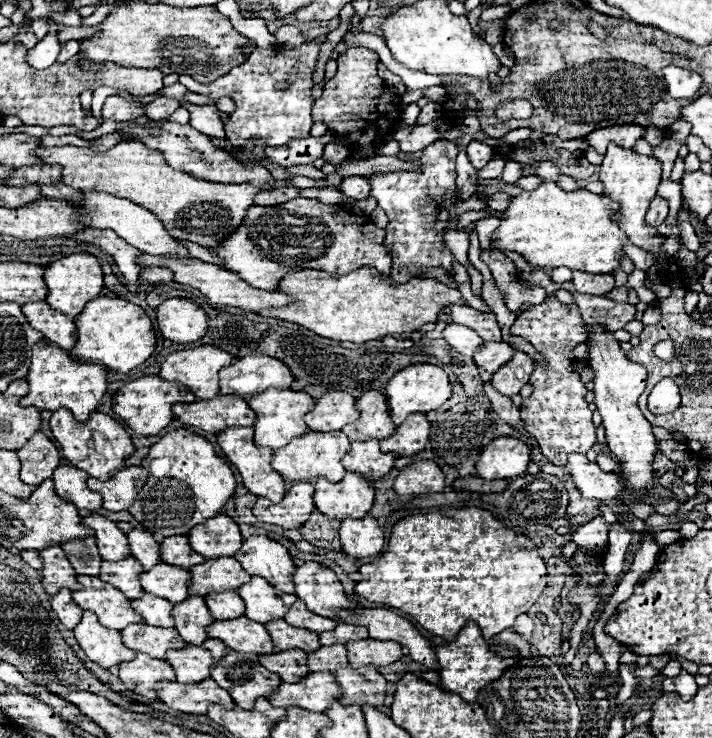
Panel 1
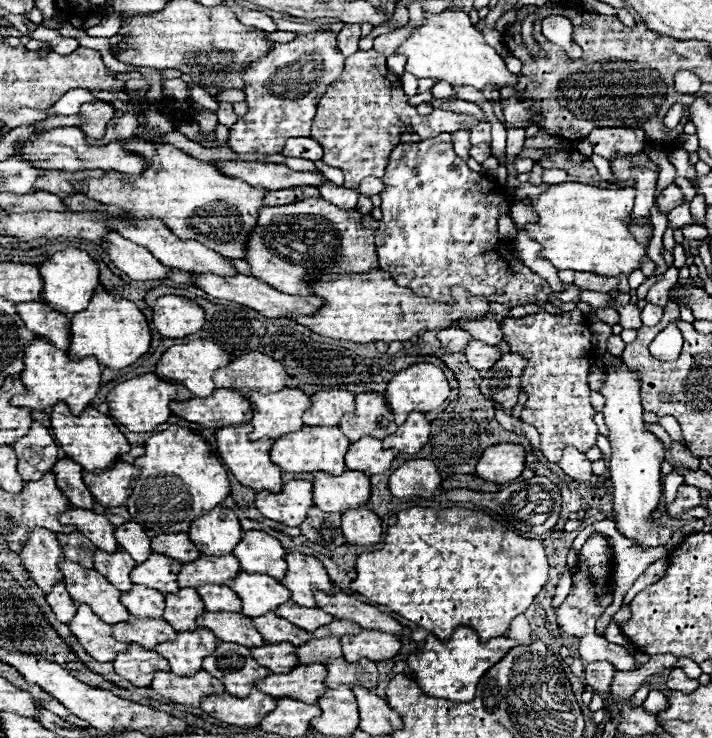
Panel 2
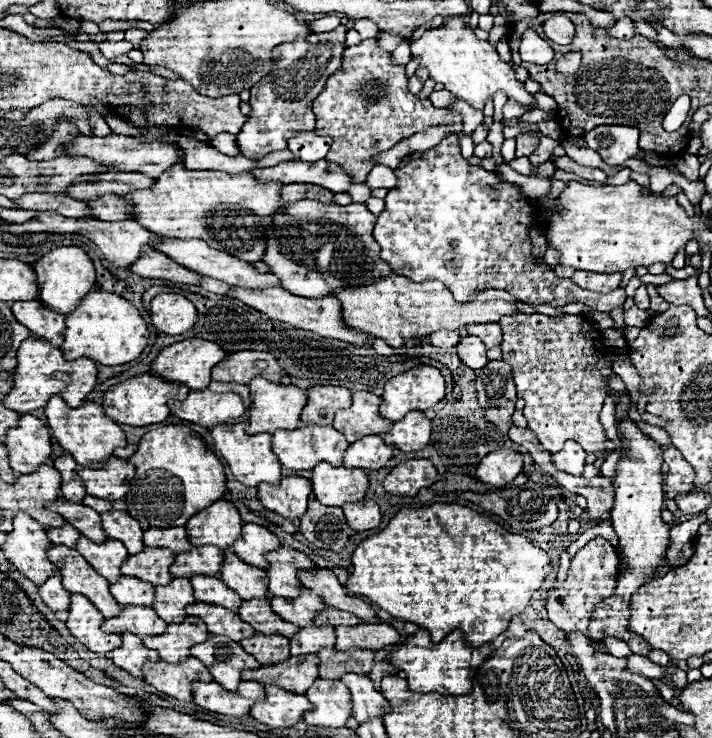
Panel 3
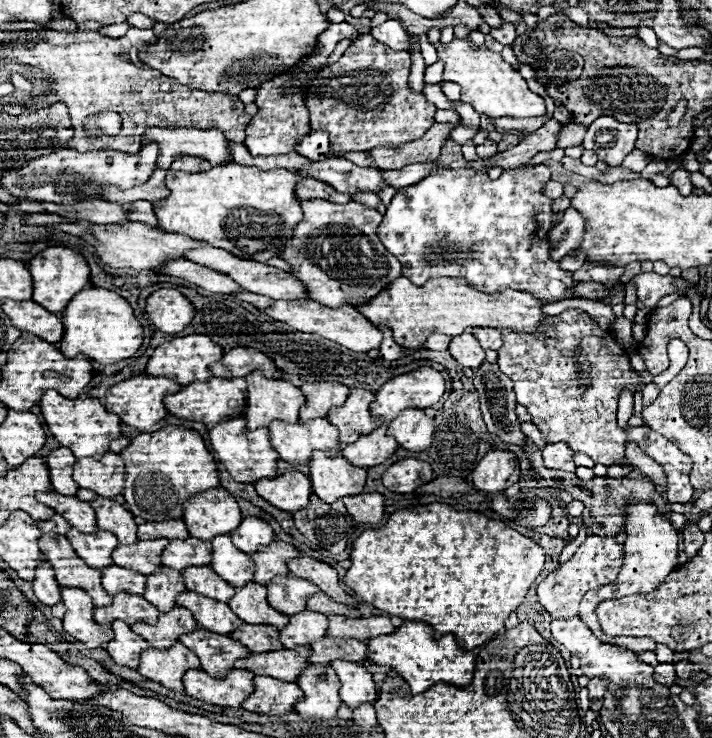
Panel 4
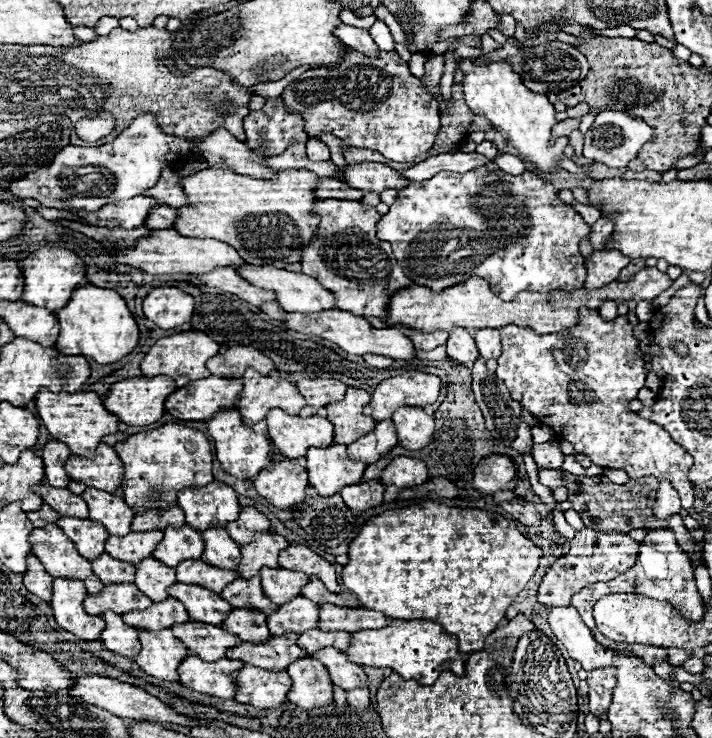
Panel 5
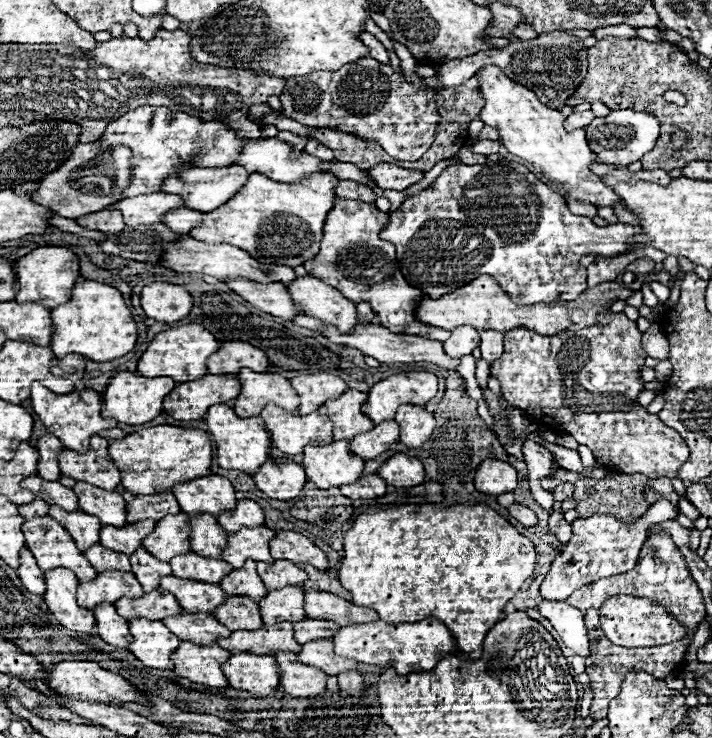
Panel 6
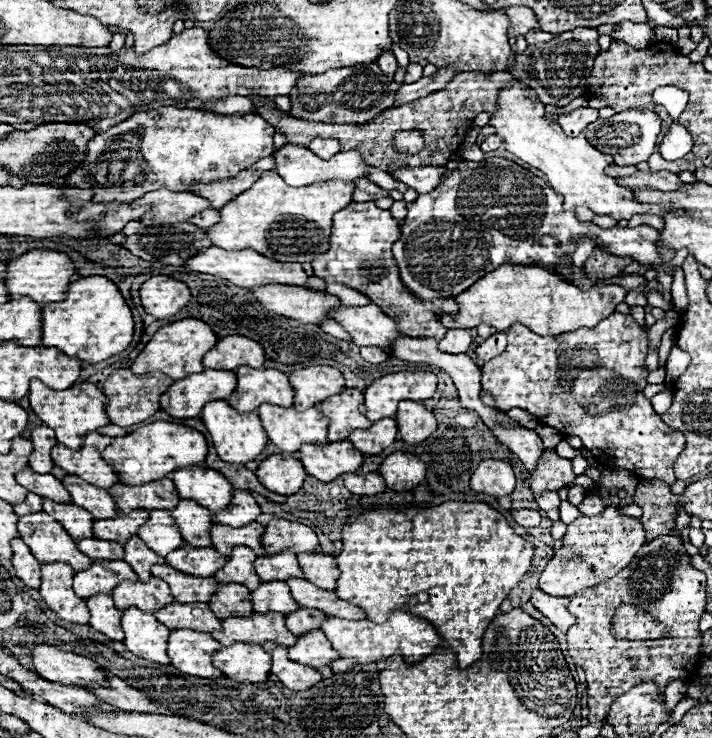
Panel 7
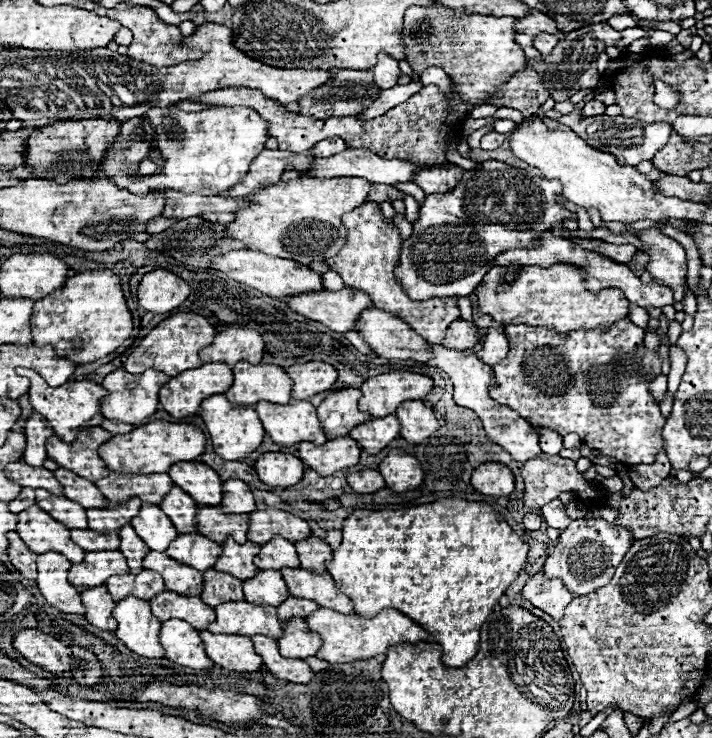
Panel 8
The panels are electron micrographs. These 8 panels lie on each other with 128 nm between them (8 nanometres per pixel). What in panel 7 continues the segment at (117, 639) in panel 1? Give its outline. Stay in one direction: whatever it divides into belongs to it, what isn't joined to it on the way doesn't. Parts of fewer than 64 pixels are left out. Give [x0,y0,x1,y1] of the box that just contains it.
[40,562,90,624]

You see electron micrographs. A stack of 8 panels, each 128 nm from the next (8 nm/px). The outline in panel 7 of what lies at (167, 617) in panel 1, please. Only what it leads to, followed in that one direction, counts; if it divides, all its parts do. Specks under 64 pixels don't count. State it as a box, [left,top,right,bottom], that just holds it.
[78,538,124,560]

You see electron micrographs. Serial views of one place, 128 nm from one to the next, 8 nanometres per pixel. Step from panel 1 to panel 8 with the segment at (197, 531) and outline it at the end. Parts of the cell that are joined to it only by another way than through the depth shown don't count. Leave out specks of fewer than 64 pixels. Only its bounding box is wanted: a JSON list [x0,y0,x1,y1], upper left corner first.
[170,462,222,506]

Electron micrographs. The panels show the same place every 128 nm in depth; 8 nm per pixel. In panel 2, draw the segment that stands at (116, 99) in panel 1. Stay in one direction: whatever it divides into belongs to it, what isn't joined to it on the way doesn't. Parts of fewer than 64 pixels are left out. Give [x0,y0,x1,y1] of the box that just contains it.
[80,102,116,138]

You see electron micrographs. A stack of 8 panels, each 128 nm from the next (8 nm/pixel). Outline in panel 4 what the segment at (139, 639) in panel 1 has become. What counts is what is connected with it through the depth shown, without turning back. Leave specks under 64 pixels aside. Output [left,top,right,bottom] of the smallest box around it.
[94,594,160,626]

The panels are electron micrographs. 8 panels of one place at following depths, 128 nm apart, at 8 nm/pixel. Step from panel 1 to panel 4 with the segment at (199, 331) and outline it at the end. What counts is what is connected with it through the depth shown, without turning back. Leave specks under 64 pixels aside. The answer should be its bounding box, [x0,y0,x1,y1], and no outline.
[146,290,194,334]

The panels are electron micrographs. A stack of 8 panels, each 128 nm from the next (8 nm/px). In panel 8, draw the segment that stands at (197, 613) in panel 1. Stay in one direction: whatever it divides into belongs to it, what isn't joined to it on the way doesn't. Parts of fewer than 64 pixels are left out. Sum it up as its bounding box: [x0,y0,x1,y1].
[120,524,148,574]

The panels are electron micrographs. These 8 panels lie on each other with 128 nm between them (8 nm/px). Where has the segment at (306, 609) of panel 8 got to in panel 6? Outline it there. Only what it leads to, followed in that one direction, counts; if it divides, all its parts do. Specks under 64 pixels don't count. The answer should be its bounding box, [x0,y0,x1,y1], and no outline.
[294,618,340,644]

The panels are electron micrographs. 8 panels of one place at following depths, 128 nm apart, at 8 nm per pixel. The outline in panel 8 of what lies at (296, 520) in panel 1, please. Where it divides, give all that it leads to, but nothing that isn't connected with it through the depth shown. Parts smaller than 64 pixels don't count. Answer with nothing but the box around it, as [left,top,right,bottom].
[254,452,304,488]

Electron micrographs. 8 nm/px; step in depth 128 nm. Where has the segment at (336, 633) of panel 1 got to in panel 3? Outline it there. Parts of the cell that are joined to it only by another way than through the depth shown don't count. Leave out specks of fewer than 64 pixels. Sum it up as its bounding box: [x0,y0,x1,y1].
[314,606,360,626]

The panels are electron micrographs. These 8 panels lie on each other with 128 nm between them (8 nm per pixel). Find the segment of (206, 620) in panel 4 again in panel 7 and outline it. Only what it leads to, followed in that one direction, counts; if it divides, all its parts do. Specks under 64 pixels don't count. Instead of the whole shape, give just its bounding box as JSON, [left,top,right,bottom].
[152,566,218,602]

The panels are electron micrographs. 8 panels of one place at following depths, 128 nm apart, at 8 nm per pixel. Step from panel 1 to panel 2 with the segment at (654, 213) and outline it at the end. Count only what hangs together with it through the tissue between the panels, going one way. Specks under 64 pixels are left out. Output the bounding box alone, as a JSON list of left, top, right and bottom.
[656,184,684,214]

